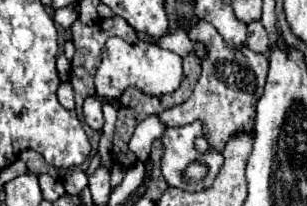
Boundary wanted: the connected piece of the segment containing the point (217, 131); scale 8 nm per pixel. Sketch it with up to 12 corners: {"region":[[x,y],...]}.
{"region":[[211,23],[191,97],[157,117],[203,119],[211,149],[251,133],[269,59],[231,47]]}

